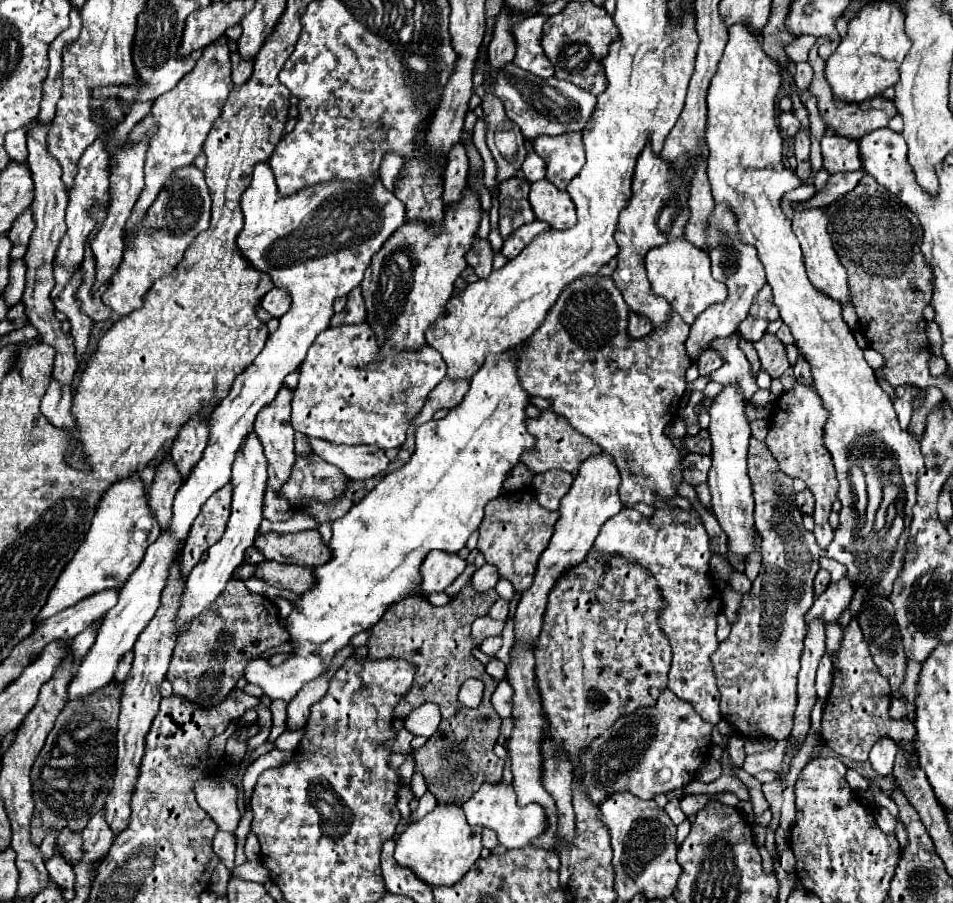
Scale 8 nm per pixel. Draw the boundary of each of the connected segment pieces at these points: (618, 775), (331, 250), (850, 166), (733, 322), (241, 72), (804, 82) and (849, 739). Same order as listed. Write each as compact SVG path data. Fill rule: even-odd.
M664 689L654 707L642 707L630 717L620 717L606 735L598 735L580 751L580 767L584 769L580 783L596 807L618 791L630 791L640 799L668 793L694 781L698 765L708 757L710 733L712 725L690 703Z
M268 163L254 167L252 183L242 195L244 227L236 239L242 257L256 271L268 273L274 287L284 289L292 297L292 305L286 315L280 317L280 327L270 333L264 349L242 375L234 381L230 395L218 405L218 411L210 417L208 445L202 459L190 473L190 479L182 483L174 499L174 517L168 533L162 533L154 541L120 591L116 607L112 607L98 629L96 641L84 655L76 677L68 685L68 701L78 701L114 681L114 671L124 653L132 651L138 635L154 617L158 609L158 595L166 583L166 571L178 549L184 547L188 529L196 519L206 499L230 483L230 469L236 453L254 431L256 415L272 403L280 391L284 377L298 369L306 357L314 339L328 329L334 315L332 303L336 297L348 295L360 285L370 259L380 251L384 241L406 221L402 201L394 193L386 191L382 181L374 187L366 183L322 183L302 189L294 195L280 197L274 175Z
M826 131L822 137L822 157L824 157L824 169L830 175L840 171L862 169L862 161L858 157L858 143L840 137L832 131Z
M722 207L714 209L714 227L710 227L710 241L708 243L710 243L710 253L708 253L710 259L712 261L720 259L720 251L722 251L722 257L726 261L724 267L714 267L712 275L728 287L728 299L726 299L726 303L708 307L692 323L690 335L686 339L686 353L692 363L698 363L700 353L716 337L728 337L734 333L734 329L738 329L738 325L746 319L748 309L752 307L758 291L766 285L762 263L758 263L758 257L754 255L754 247L746 247L742 241L738 241L738 229L734 227L734 219L730 219L730 215L726 215L726 211L722 211Z
M232 53L232 81L236 87L242 87L252 75L252 63L246 63L238 53Z
M798 63L796 65L796 73L794 73L794 81L798 85L798 89L808 89L812 83L812 67L810 63Z
M856 619L850 621L850 625L844 629L844 641L834 657L834 685L824 705L824 717L822 717L822 737L826 745L836 751L838 755L844 755L852 761L864 763L868 760L872 745L880 737L890 737L896 743L904 741L906 751L912 751L910 741L916 735L914 725L906 725L902 721L896 721L888 715L890 707L890 685L888 679L880 675L878 667L872 661L872 655L868 651L868 645L864 641L862 629Z

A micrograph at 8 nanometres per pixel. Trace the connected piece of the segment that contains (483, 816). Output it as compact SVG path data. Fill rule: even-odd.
M496 781L496 783L482 783L482 787L464 803L464 813L470 825L484 825L496 831L500 845L506 849L518 849L530 845L536 837L540 837L548 829L548 819L544 807L538 803L530 803L520 807L516 803L516 791L512 783Z

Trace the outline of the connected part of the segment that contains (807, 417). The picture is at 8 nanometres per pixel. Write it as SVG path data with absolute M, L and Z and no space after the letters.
M796 381L790 391L784 391L774 401L770 431L766 435L766 445L768 445L770 453L778 459L780 469L794 479L796 477L802 479L808 485L808 489L812 491L812 495L816 497L816 509L812 513L814 523L816 523L814 535L822 549L826 549L830 545L830 539L834 535L834 531L828 523L828 515L832 511L832 503L838 501L836 471L834 471L830 453L824 447L824 425L826 425L828 417L830 417L830 411L824 409L814 383Z

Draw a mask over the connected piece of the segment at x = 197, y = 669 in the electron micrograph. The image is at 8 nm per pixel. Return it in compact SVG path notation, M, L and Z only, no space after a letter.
M230 579L220 597L194 617L178 635L172 663L166 673L174 695L184 697L202 709L212 709L222 703L242 677L250 655L260 655L286 641L286 631L278 621L280 613L274 601L250 593L238 579Z

